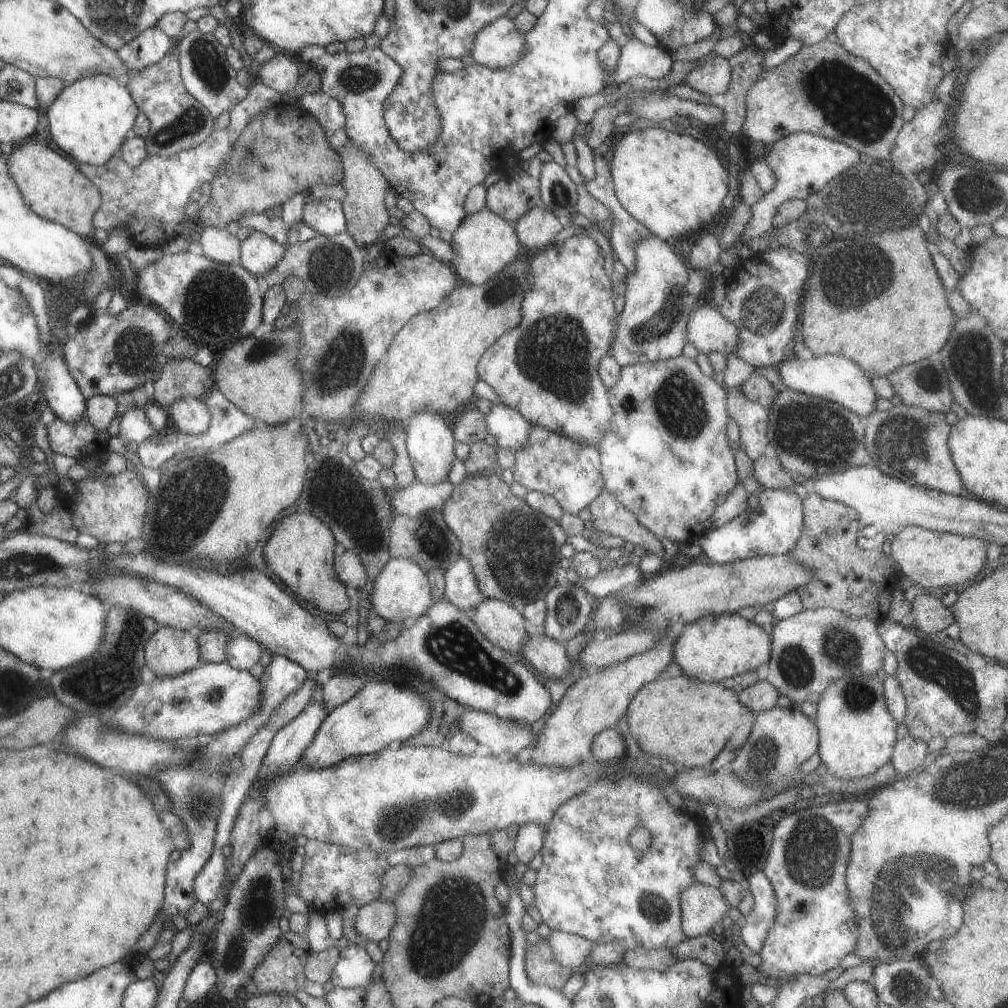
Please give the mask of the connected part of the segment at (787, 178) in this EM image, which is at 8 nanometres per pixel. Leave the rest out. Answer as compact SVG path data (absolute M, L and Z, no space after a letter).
M796 131L770 146L765 146L762 160L775 174L776 184L751 206L752 218L739 238L744 245L773 228L774 215L783 202L790 199L806 200L812 193L822 190L838 174L856 166L860 162L860 154L854 148L840 144L840 141L814 133Z

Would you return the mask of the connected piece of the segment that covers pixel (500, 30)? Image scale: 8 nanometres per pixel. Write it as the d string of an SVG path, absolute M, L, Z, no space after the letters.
M504 15L478 31L470 55L479 65L490 70L500 70L517 63L526 49L525 33L517 29L515 22L508 15Z

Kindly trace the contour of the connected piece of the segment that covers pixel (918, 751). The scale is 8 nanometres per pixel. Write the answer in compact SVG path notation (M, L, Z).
M908 733L901 740L896 740L890 762L898 776L906 775L907 772L916 771L916 768L928 756L928 752L926 742L922 742L918 738L911 738Z

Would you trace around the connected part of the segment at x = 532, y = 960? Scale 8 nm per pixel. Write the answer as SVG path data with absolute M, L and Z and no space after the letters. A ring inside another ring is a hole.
M546 939L526 945L523 961L528 980L534 984L562 989L573 975L573 968L562 966L554 960Z

